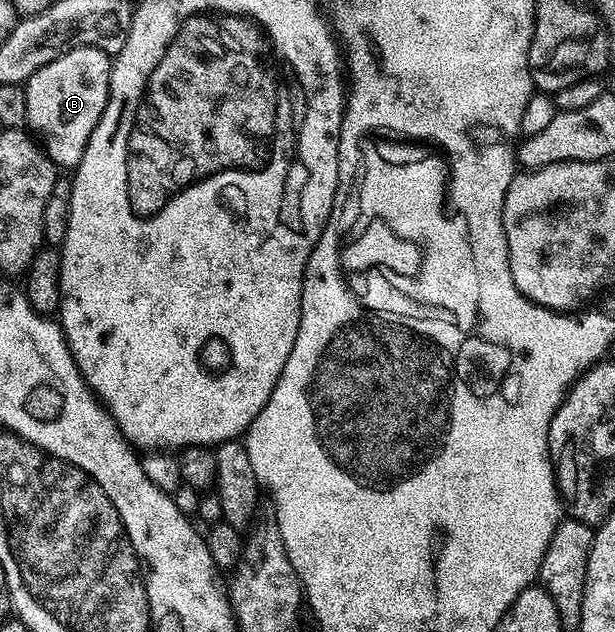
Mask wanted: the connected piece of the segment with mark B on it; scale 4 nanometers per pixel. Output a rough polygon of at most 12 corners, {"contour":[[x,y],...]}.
{"contour":[[73,48],[24,87],[29,131],[77,169],[110,97],[111,57]]}

